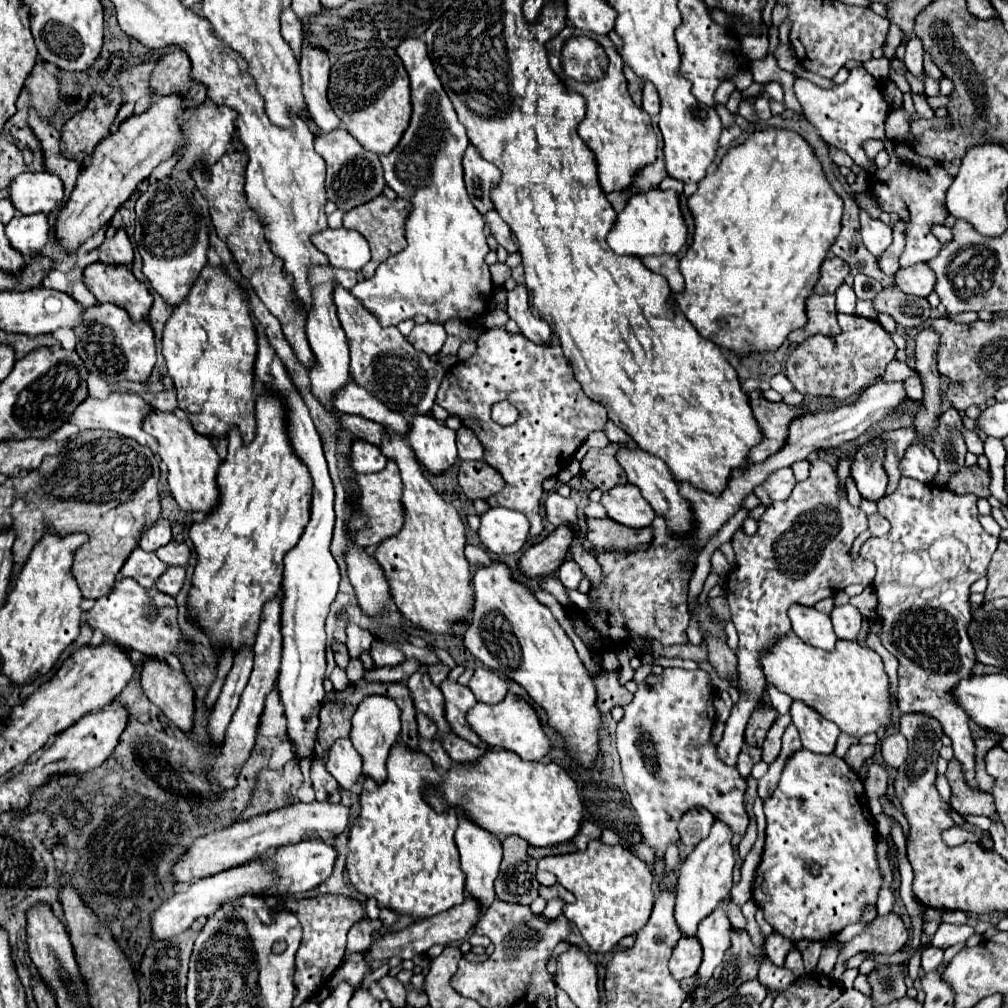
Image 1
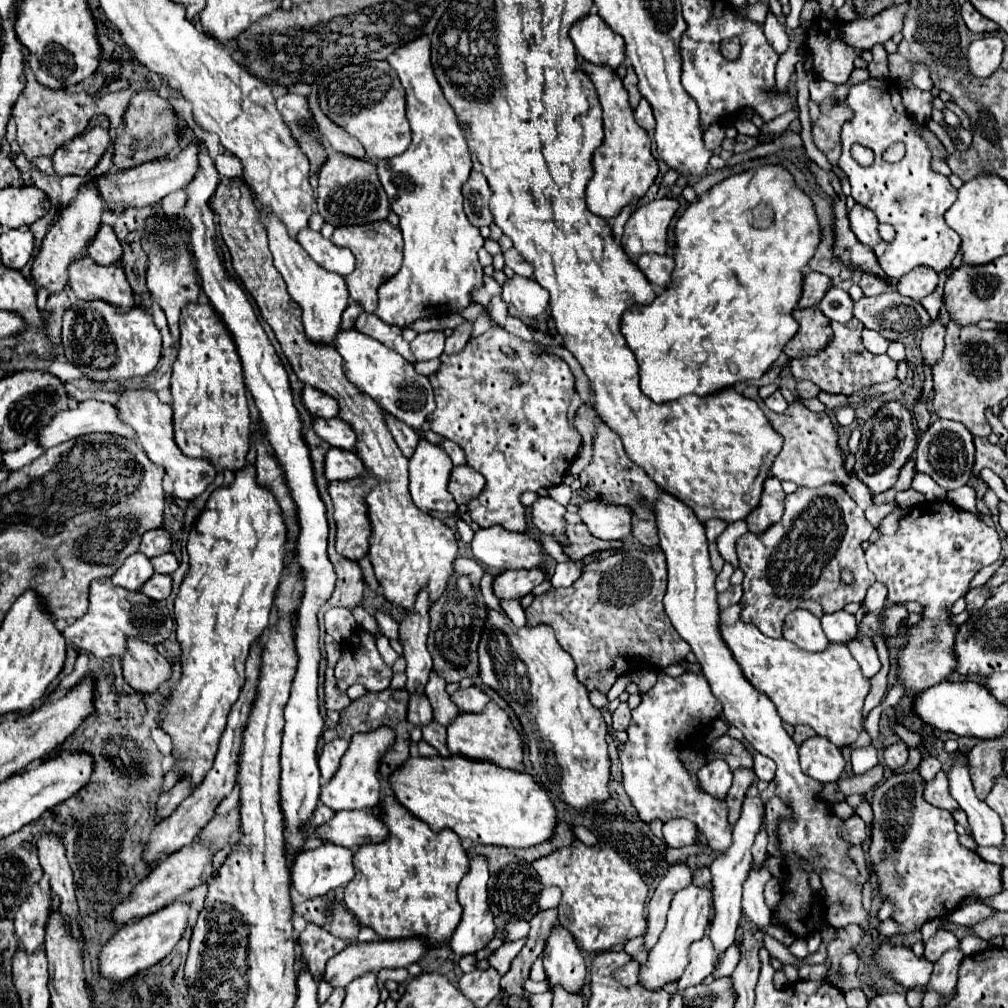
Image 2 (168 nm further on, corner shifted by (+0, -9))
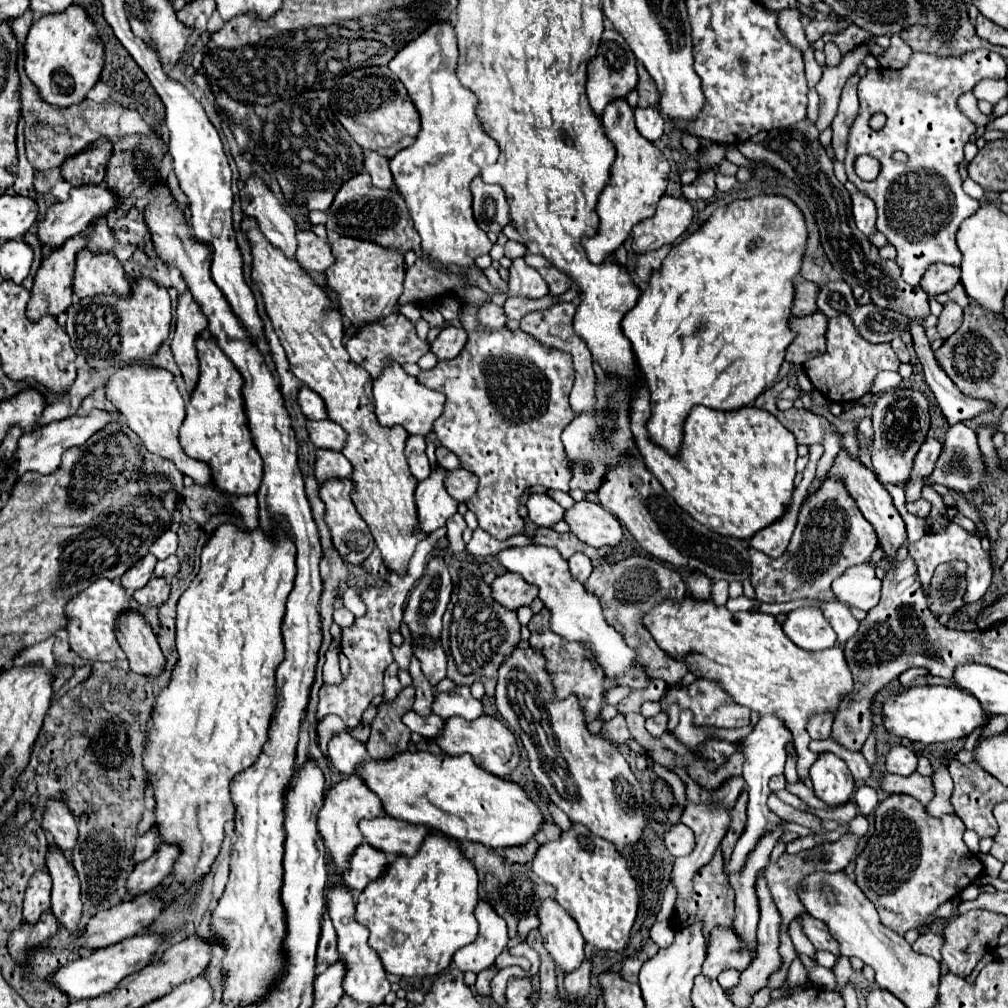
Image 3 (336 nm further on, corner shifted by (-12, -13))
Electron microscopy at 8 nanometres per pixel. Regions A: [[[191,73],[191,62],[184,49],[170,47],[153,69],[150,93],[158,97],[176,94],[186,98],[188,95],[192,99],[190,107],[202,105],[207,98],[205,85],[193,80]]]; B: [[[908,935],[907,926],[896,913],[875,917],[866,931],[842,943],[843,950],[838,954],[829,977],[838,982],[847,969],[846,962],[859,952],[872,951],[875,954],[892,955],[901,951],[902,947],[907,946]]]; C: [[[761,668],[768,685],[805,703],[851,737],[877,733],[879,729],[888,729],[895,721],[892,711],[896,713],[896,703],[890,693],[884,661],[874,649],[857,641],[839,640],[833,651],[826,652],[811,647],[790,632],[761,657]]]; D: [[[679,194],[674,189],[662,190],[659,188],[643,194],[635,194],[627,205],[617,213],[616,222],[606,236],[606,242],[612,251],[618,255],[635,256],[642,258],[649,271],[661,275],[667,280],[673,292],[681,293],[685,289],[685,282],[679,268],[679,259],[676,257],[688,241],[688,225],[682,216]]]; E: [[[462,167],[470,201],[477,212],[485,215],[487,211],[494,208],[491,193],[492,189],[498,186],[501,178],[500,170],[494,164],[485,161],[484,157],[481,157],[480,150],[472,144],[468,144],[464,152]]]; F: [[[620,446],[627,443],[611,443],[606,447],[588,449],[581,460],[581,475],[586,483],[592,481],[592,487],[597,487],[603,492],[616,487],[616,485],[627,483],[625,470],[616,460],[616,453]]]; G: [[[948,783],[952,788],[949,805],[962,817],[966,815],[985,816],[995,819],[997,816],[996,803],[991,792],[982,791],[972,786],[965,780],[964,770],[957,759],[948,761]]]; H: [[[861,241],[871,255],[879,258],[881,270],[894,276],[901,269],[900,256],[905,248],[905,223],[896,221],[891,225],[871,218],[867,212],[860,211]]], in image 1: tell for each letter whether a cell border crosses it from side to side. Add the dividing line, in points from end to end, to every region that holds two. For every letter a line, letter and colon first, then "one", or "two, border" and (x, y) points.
A: one
B: one
C: one
D: two, border (675, 255), (662, 253), (646, 255), (642, 258)
E: one
F: one
G: one
H: two, border (891, 225), (892, 240), (879, 257)

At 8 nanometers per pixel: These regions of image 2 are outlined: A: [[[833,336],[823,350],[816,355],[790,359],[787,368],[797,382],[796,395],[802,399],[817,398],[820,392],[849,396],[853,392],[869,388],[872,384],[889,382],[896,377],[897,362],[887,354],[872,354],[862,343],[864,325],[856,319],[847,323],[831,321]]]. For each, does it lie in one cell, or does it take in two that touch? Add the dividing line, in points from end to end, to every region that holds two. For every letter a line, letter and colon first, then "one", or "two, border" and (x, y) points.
A: two, border (797, 383), (801, 379), (808, 379), (821, 391)

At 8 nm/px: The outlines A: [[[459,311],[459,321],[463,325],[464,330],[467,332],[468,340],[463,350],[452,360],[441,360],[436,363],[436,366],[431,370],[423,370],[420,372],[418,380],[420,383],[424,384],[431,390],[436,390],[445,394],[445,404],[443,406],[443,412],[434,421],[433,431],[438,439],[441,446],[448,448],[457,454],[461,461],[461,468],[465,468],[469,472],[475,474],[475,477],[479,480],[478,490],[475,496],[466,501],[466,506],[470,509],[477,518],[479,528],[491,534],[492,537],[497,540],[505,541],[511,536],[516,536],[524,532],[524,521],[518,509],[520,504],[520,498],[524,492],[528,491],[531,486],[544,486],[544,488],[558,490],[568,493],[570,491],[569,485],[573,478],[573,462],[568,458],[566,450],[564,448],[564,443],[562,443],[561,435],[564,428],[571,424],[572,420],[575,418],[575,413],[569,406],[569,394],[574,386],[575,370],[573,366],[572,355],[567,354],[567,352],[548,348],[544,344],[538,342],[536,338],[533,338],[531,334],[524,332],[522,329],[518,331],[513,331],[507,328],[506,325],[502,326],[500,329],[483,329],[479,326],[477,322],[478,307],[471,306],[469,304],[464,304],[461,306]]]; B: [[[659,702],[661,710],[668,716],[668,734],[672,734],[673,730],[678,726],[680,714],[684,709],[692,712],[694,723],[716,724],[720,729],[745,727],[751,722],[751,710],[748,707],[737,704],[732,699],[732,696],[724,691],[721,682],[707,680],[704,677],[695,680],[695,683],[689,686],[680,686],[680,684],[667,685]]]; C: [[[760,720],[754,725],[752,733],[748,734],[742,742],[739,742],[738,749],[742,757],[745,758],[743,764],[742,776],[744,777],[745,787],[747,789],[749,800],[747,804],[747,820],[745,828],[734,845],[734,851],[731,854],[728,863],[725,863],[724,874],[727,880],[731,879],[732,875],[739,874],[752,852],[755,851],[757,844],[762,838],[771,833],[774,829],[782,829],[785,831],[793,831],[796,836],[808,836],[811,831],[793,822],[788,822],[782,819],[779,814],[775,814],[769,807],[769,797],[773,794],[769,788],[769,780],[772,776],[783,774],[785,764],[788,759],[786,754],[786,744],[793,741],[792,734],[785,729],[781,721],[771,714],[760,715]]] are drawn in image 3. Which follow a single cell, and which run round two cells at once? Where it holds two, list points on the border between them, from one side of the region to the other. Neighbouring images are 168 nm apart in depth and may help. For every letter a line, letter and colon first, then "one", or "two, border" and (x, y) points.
A: one
B: one
C: one

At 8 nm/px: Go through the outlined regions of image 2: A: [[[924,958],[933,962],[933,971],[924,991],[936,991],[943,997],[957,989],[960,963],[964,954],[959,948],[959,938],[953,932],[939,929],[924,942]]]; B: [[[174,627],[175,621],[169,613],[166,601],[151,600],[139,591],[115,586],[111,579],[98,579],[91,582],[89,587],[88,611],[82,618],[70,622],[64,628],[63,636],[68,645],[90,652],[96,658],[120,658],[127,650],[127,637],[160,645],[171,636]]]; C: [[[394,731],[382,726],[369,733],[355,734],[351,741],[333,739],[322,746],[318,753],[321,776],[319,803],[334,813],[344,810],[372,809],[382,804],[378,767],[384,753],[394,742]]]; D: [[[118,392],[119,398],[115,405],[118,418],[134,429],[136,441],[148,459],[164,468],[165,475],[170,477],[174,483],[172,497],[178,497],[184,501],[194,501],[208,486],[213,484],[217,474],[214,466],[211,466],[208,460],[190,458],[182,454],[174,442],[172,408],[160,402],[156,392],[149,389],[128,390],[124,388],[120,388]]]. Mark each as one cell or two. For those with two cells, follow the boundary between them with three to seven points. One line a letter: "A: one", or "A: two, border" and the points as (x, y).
A: two, border (958, 947), (955, 946), (944, 951), (933, 963)
B: one
C: two, border (349, 741), (347, 749), (341, 756), (338, 768), (322, 784)
D: one

